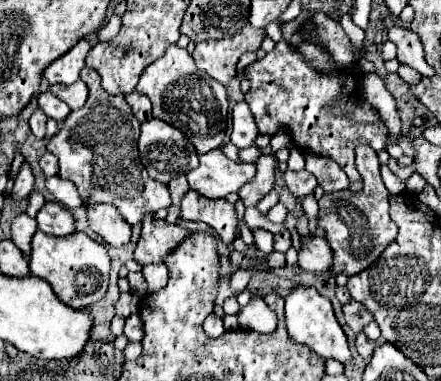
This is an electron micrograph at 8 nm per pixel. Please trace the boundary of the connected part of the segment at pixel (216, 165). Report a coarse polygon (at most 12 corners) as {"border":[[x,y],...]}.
{"border":[[222,150],[200,156],[190,188],[208,198],[238,192],[256,174]]}

